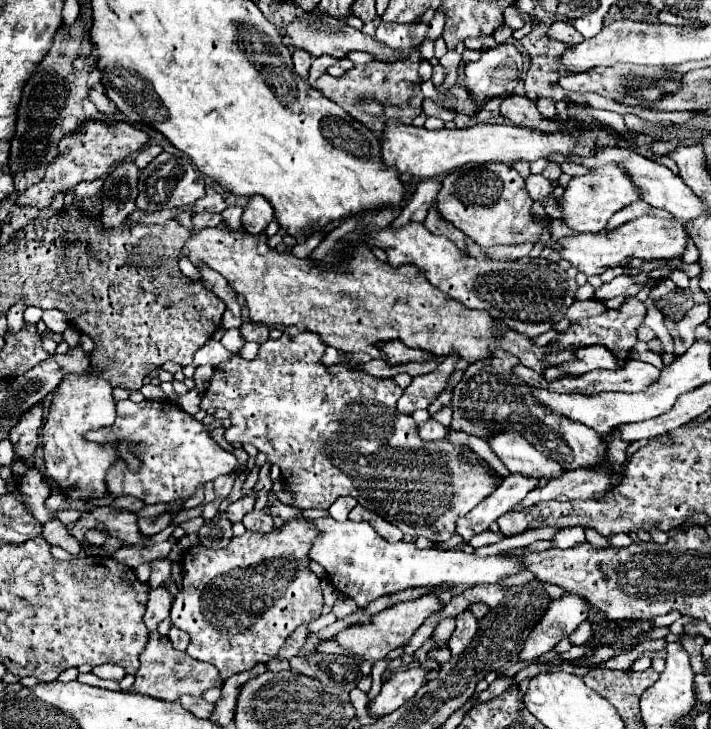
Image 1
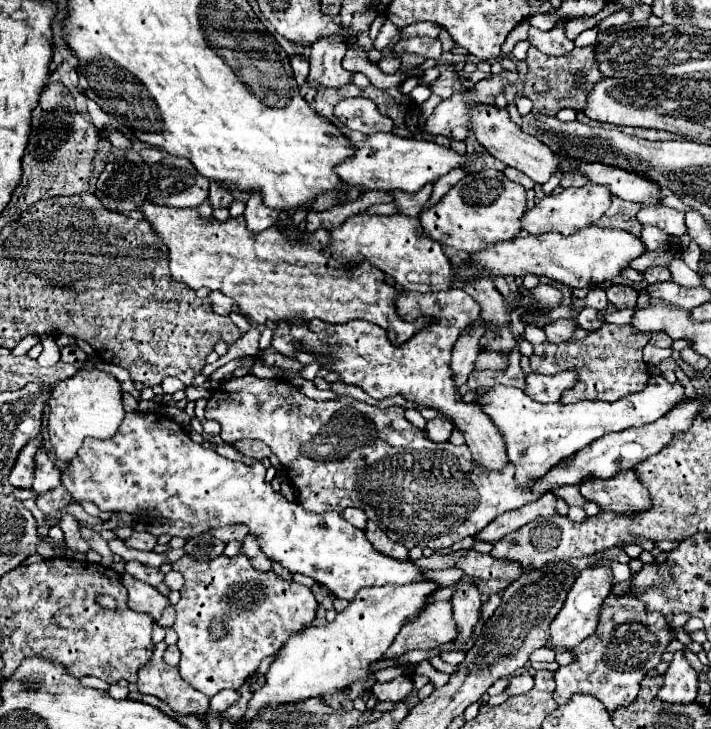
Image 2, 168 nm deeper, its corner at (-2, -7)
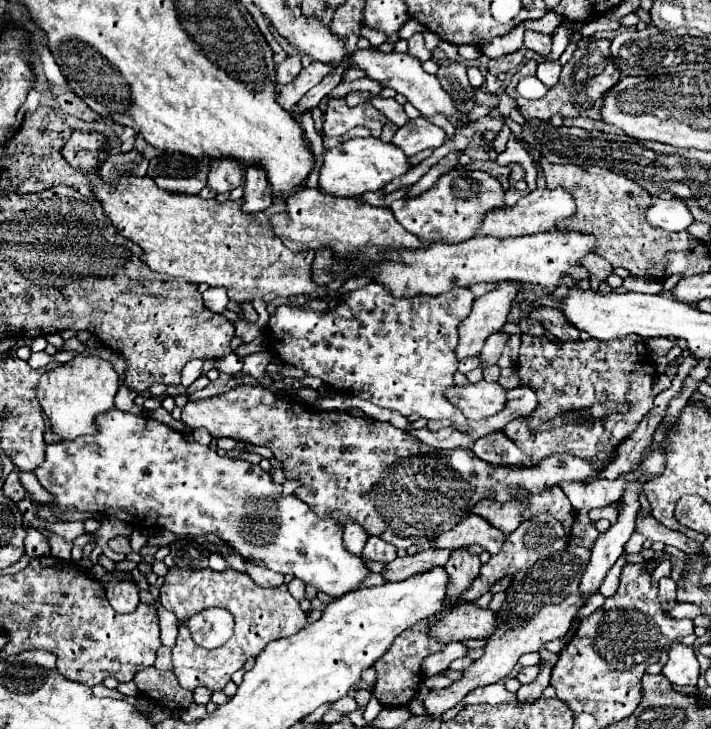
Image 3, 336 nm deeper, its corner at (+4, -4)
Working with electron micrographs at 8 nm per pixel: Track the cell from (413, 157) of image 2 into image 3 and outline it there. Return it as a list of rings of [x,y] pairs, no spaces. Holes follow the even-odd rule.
[[[356,137],[324,153],[324,163],[320,169],[320,189],[336,197],[356,197],[366,191],[380,191],[394,177],[400,177],[410,169],[410,157],[406,157],[400,147],[394,147],[394,143],[384,143],[376,137]]]

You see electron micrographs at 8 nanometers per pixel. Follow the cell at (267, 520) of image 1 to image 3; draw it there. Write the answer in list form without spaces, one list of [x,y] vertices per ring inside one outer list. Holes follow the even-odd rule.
[[[244,563],[246,565],[246,573],[250,575],[250,579],[262,587],[276,587],[282,585],[282,575],[258,565],[258,563]]]

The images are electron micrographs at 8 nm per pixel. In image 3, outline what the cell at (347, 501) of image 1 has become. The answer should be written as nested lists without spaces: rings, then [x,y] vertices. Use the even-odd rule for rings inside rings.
[[[348,519],[346,527],[344,527],[344,545],[346,545],[346,549],[350,553],[360,555],[366,539],[368,539],[368,535],[366,535],[364,527],[358,527],[358,523],[354,523],[354,519]]]

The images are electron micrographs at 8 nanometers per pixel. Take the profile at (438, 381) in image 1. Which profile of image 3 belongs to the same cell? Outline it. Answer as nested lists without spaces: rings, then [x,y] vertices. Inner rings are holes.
[[[504,281],[494,291],[474,299],[474,307],[468,319],[458,325],[458,361],[480,355],[484,339],[494,331],[500,331],[502,325],[508,321],[506,317],[510,313],[512,301],[516,299],[516,293],[518,289],[512,283]]]

